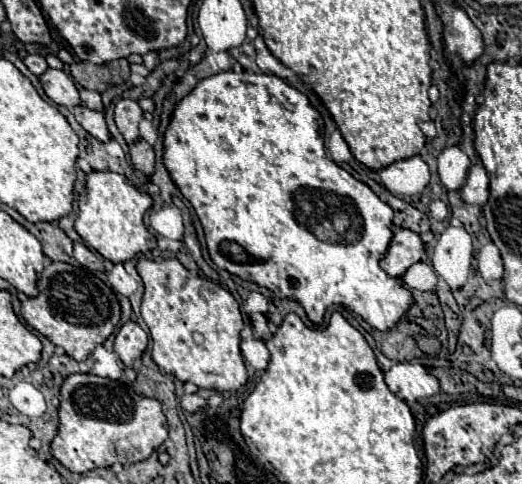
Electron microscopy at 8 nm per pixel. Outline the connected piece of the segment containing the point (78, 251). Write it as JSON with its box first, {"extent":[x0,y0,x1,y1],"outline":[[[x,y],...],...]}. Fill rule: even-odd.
{"extent":[73,243,103,271],"outline":[[[75,243],[73,245],[73,257],[83,265],[87,267],[89,271],[103,271],[103,257],[89,251],[83,243]]]}

